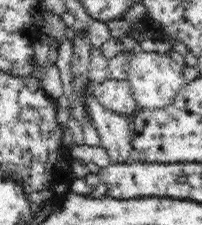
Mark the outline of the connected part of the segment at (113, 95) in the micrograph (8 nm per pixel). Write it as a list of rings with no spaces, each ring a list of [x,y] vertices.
[[[106,79],[101,83],[93,83],[92,92],[104,107],[116,112],[134,116],[140,110],[136,104],[131,86],[127,79]]]

